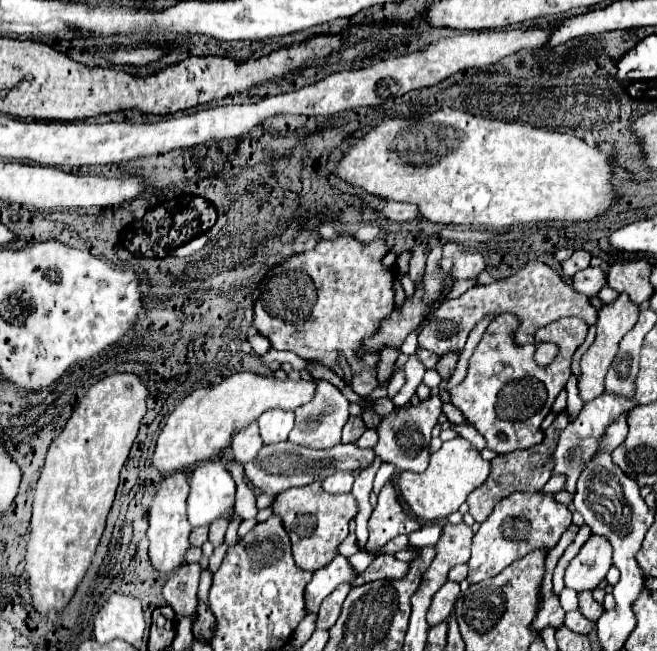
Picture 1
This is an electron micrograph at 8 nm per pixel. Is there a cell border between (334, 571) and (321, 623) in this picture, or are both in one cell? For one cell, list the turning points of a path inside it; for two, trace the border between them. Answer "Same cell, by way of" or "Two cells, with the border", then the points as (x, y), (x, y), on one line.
Two cells, with the border (318, 614), (322, 601), (325, 601), (326, 597), (333, 594), (340, 585), (348, 584), (351, 586)

